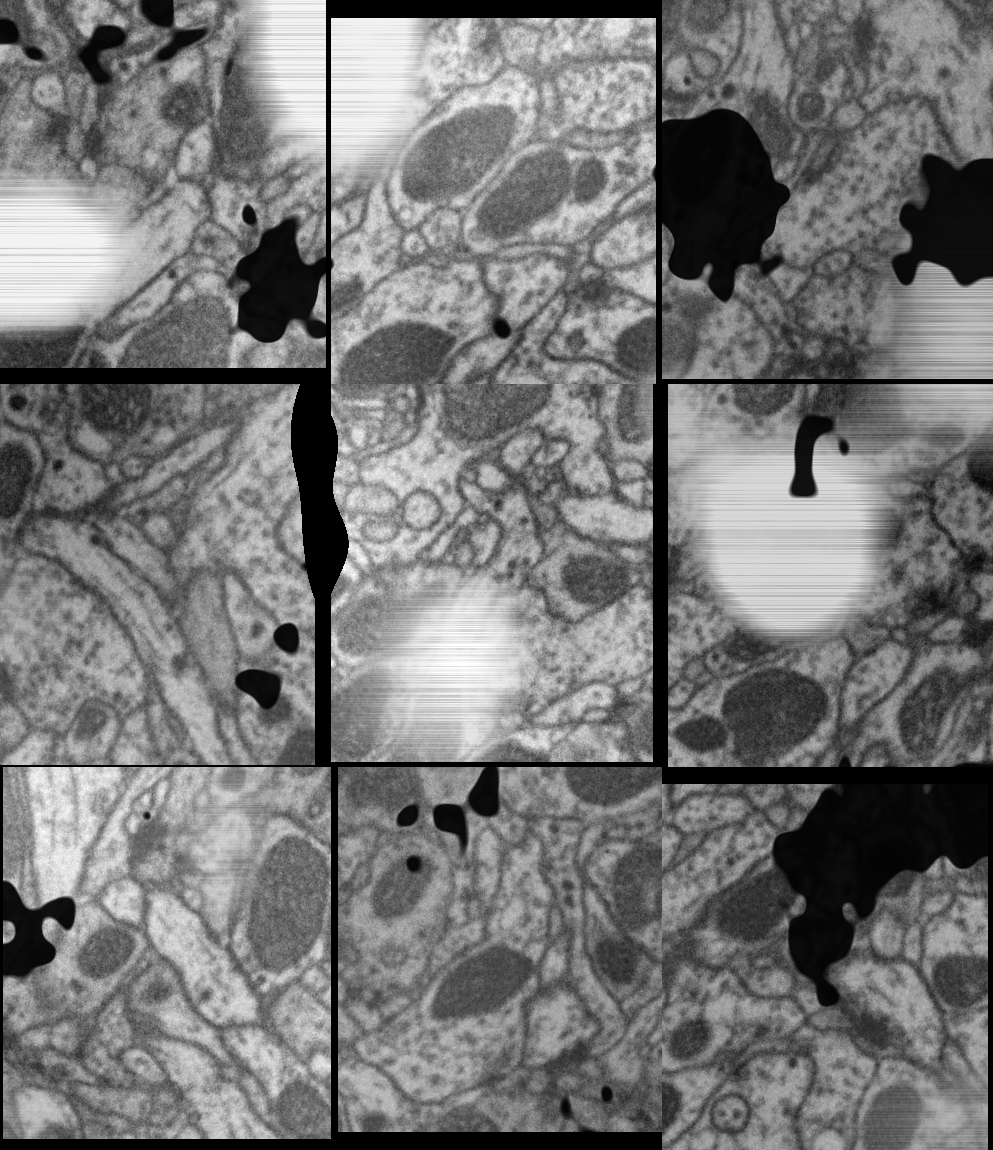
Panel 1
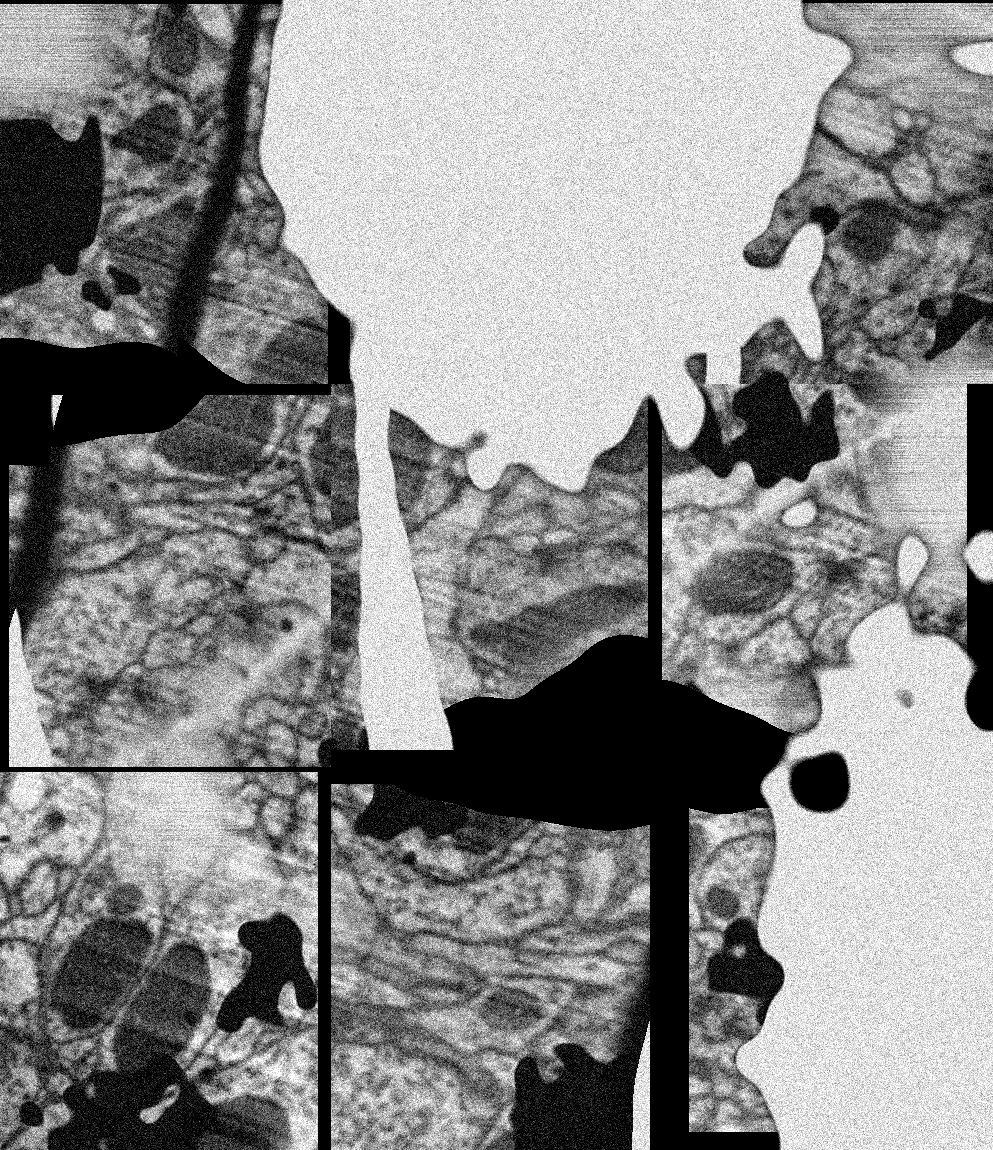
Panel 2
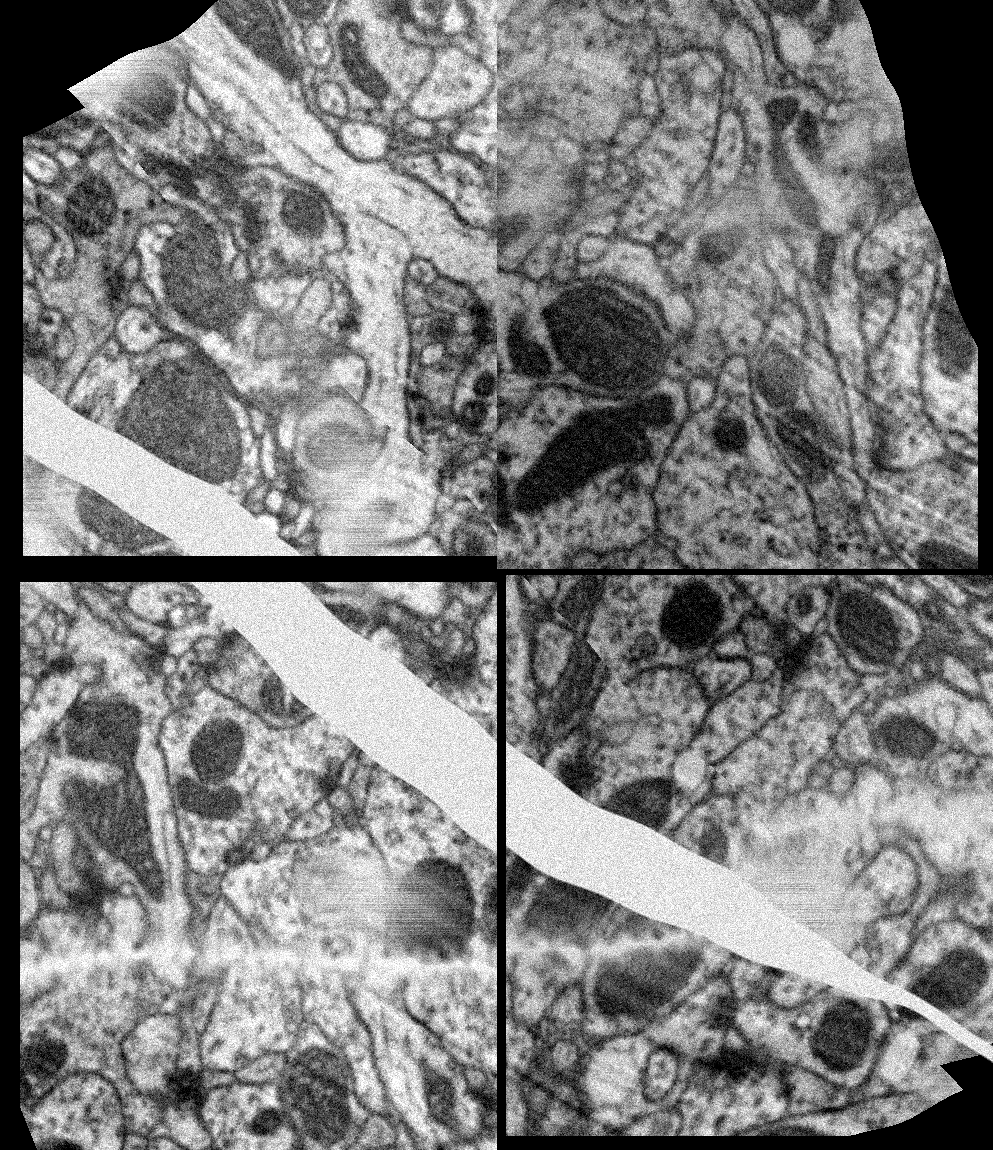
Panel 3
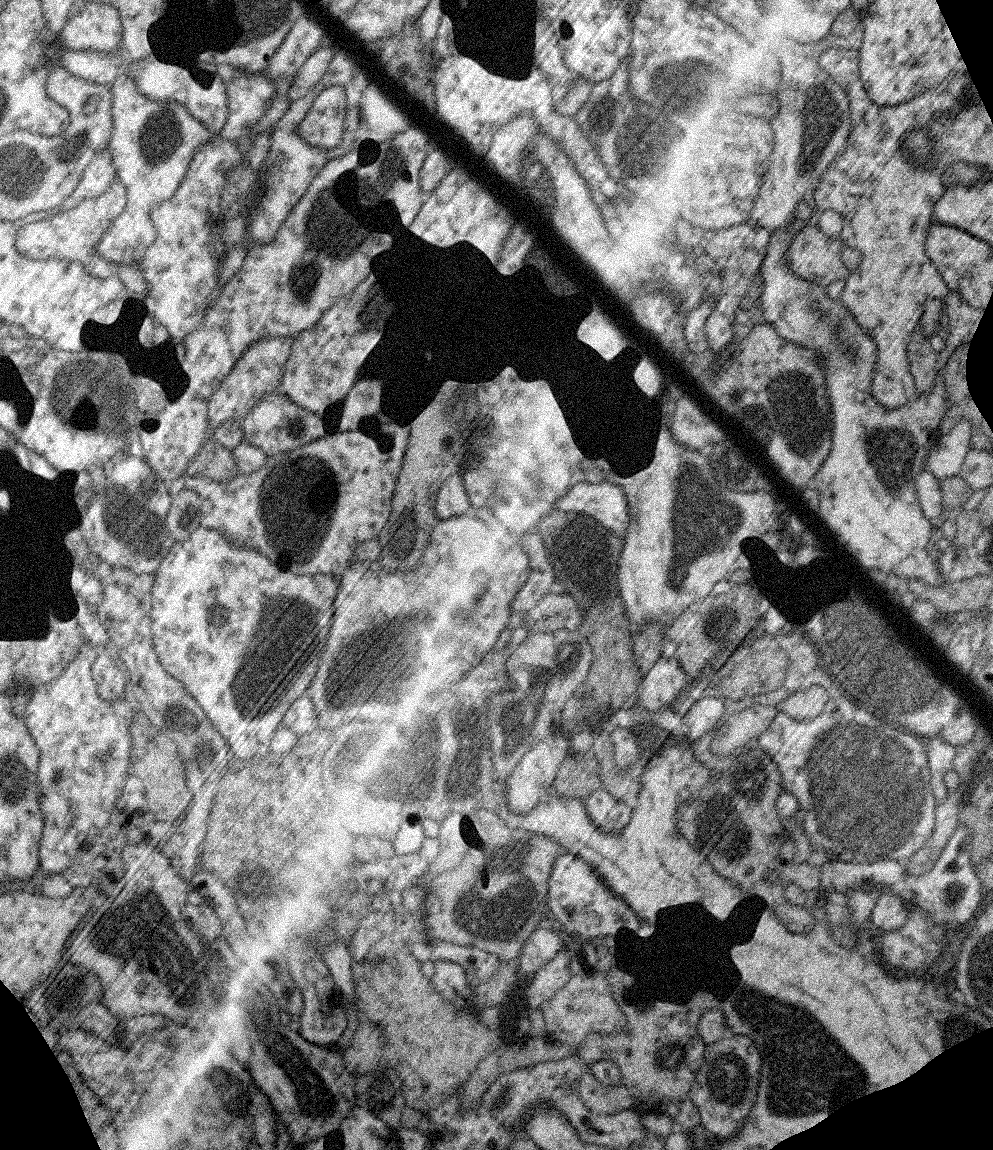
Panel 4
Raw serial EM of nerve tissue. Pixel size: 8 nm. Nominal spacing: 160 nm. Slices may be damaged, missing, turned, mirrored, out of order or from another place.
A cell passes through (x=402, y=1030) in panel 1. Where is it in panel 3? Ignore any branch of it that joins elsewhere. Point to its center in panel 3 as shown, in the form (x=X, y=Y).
(x=671, y=161)

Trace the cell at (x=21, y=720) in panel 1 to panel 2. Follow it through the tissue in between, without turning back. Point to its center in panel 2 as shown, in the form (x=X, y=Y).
(x=279, y=780)

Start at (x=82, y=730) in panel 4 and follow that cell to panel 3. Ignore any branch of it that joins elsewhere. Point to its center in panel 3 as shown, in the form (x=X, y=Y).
(x=905, y=439)

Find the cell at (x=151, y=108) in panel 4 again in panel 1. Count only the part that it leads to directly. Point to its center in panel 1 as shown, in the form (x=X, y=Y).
(x=650, y=344)

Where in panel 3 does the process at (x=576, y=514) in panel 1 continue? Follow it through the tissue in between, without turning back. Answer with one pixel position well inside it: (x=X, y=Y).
(x=420, y=590)

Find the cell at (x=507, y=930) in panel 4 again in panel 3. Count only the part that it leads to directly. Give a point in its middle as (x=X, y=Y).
(x=506, y=204)

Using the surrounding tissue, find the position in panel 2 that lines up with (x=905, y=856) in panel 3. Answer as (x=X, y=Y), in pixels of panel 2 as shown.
(x=709, y=1103)

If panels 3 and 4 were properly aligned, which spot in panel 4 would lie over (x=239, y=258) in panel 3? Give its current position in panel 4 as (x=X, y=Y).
(x=800, y=797)

